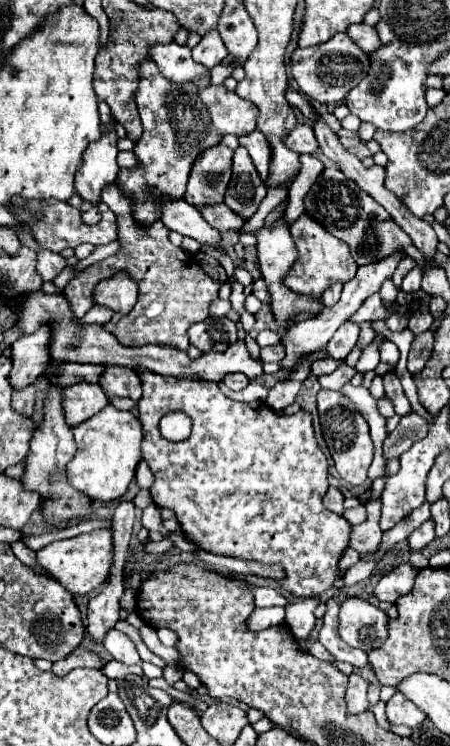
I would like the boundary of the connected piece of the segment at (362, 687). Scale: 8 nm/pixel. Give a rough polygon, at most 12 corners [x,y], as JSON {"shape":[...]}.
{"shape":[[358,673],[350,675],[346,703],[350,713],[370,707],[368,683]]}

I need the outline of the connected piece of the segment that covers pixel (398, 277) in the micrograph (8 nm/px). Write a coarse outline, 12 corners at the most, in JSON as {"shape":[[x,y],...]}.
{"shape":[[411,257],[399,263],[392,276],[397,287],[416,263]]}

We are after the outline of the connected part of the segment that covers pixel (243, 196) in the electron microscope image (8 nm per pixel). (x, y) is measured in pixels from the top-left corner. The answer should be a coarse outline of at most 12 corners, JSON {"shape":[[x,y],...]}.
{"shape":[[234,151],[226,205],[250,219],[266,185],[248,151]]}

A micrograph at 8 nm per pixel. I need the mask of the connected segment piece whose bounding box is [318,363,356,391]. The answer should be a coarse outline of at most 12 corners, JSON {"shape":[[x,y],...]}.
{"shape":[[340,365],[334,373],[322,375],[322,389],[340,391],[356,375],[354,367]]}

